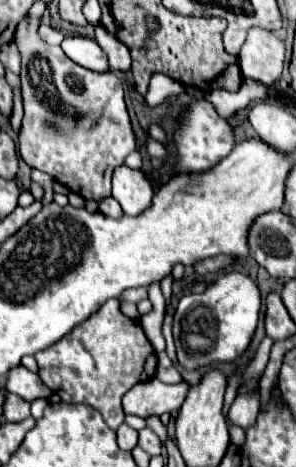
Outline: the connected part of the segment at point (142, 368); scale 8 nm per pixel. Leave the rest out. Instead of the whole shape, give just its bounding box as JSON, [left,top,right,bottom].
[35,299,157,429]

